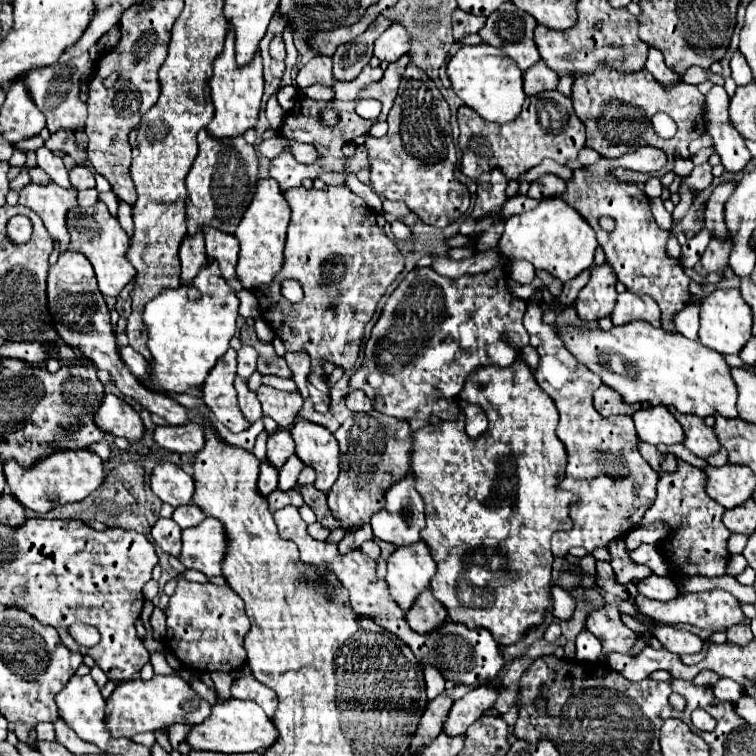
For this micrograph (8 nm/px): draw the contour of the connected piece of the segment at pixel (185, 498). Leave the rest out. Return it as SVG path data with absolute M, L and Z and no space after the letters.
M161 462L153 468L149 486L163 502L171 506L191 504L191 496L195 490L193 476L171 462Z

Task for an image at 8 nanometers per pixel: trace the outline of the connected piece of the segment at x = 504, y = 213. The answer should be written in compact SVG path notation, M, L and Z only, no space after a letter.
M513 196L509 198L503 208L501 208L501 218L509 218L513 214L521 214L521 212L527 212L529 208L535 208L539 202L537 200L531 200L527 196Z

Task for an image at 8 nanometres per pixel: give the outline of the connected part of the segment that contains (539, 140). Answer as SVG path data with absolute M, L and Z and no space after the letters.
M559 90L529 96L517 120L509 124L489 124L467 106L459 108L457 122L461 130L459 148L463 152L461 170L473 180L495 166L499 166L509 180L517 180L521 172L537 166L543 158L553 158L559 164L567 164L569 160L575 160L577 152L585 146L585 126L573 112L571 98Z

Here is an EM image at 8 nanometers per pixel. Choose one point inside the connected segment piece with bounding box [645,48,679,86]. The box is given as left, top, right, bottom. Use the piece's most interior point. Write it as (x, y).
(655, 65)

